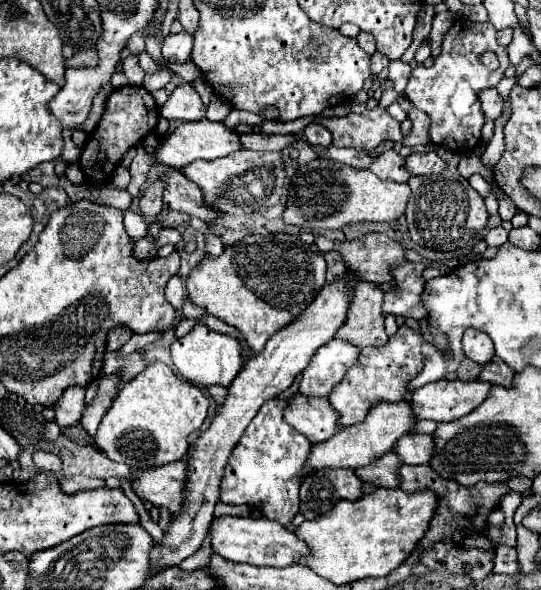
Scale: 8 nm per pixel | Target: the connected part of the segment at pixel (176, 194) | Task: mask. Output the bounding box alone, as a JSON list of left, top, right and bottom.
[161,169,223,223]

